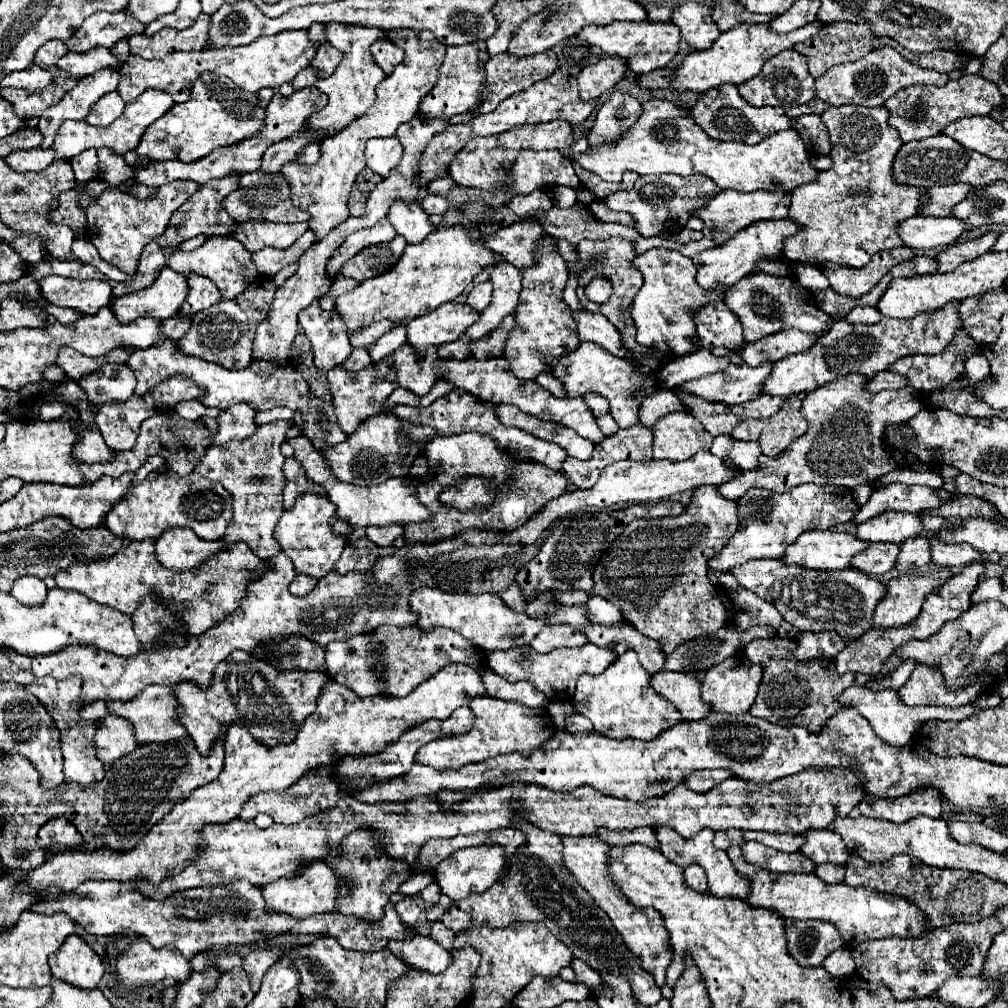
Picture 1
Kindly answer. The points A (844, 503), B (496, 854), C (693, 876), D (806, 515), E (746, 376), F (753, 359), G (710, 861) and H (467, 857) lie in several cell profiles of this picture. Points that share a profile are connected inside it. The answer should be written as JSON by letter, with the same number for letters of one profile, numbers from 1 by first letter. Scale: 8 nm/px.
{"A":1,"B":2,"C":3,"D":1,"E":4,"F":5,"G":6,"H":2}

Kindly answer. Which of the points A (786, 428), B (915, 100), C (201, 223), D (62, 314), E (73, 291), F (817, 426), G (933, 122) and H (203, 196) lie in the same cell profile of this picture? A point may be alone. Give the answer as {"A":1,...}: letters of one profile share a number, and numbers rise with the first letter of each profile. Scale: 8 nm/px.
{"A":1,"B":2,"C":3,"D":4,"E":5,"F":6,"G":2,"H":3}

